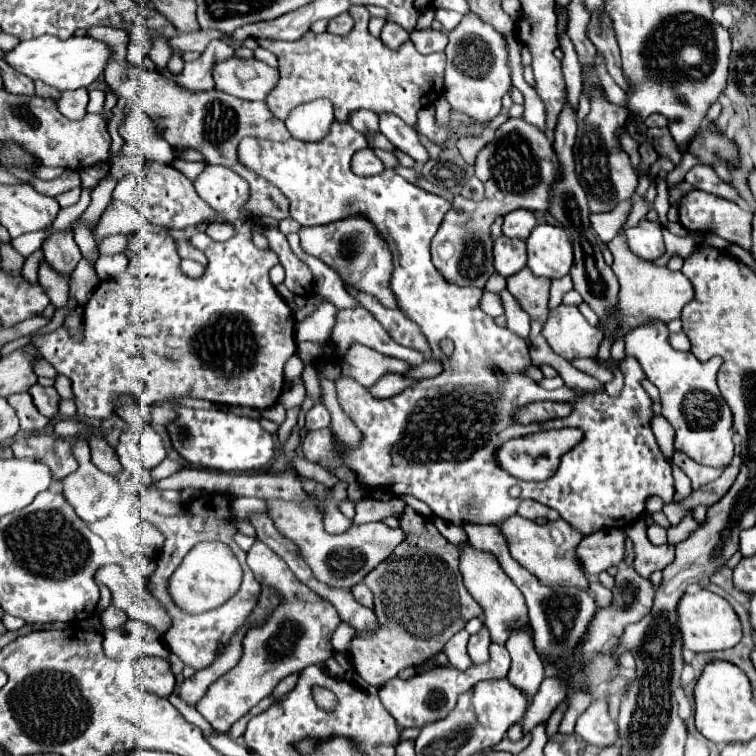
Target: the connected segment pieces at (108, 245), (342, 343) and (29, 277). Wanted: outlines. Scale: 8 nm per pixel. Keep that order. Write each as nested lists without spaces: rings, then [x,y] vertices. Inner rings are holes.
[[[112,235],[102,241],[100,251],[102,251],[102,255],[112,255],[112,253],[124,251],[126,245],[128,245],[128,235]]]
[[[344,309],[344,311],[340,311],[338,317],[336,317],[334,331],[332,331],[332,335],[330,335],[330,343],[326,343],[326,345],[298,343],[298,355],[302,357],[304,363],[308,363],[308,361],[314,363],[314,361],[318,361],[318,359],[328,359],[328,357],[338,357],[338,355],[342,355],[342,353],[348,349],[350,343],[362,343],[362,345],[372,347],[374,351],[378,351],[378,353],[382,353],[382,355],[390,355],[390,357],[396,357],[396,359],[404,359],[404,361],[408,361],[408,363],[412,363],[412,365],[420,365],[420,363],[426,359],[424,353],[420,353],[420,351],[416,351],[416,349],[400,347],[400,345],[380,327],[380,323],[376,323],[376,319],[374,319],[368,311],[364,311],[364,309]]]
[[[36,251],[24,263],[22,275],[30,283],[36,283],[38,281],[38,263],[40,263],[40,259],[42,259],[42,251]]]

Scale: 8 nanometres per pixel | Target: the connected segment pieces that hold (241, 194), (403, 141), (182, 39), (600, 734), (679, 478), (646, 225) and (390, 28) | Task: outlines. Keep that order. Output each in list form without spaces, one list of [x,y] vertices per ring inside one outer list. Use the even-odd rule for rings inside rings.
[[[206,165],[194,181],[196,192],[210,207],[224,215],[238,215],[240,205],[248,199],[248,185],[232,169]]]
[[[382,113],[380,115],[380,131],[382,135],[386,135],[400,151],[408,153],[412,159],[416,159],[418,163],[426,163],[428,161],[428,151],[424,149],[424,145],[418,139],[418,131],[410,125],[406,125],[404,121],[400,121],[396,115],[392,113]]]
[[[194,31],[194,33],[182,33],[174,39],[168,41],[168,45],[172,47],[174,53],[186,53],[186,51],[198,51],[202,53],[206,49],[206,45],[210,43],[210,39],[220,39],[222,33],[220,31]]]
[[[594,697],[588,709],[576,721],[576,735],[596,747],[614,745],[618,731],[616,723],[608,715],[608,705],[604,697]]]
[[[674,467],[672,469],[672,473],[674,473],[674,483],[676,483],[676,493],[674,493],[674,503],[680,503],[680,501],[684,501],[690,493],[692,493],[692,487],[690,487],[690,479],[678,469],[678,467]]]
[[[642,219],[636,227],[626,229],[626,239],[634,255],[640,259],[658,259],[666,253],[662,225]]]
[[[386,23],[382,29],[382,41],[386,47],[398,49],[402,43],[408,41],[408,31],[402,31],[402,27],[396,23]]]

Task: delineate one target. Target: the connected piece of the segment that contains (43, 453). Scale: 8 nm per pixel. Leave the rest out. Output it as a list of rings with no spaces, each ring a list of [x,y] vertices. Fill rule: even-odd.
[[[32,435],[26,439],[16,439],[12,451],[18,459],[40,459],[40,463],[44,463],[54,477],[64,477],[76,471],[76,459],[72,459],[70,443],[54,435]]]

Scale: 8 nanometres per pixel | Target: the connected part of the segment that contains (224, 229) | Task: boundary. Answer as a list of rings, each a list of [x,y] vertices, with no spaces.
[[[210,223],[205,232],[209,237],[218,242],[224,242],[236,234],[233,226],[225,223]]]

